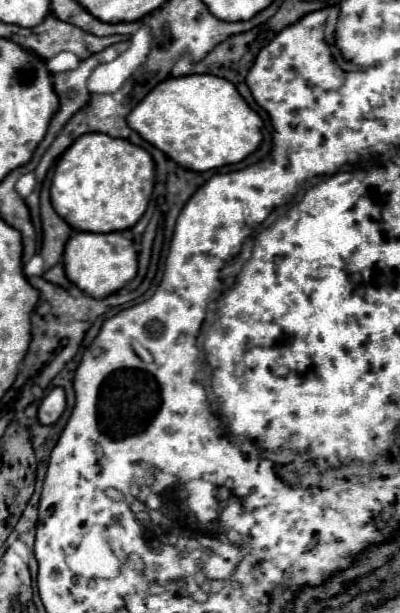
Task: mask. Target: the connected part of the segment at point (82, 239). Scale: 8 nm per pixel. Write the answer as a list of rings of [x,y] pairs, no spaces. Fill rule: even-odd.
[[[74,233],[64,251],[64,269],[68,279],[86,295],[102,299],[116,293],[136,277],[138,255],[134,243],[124,233]]]

